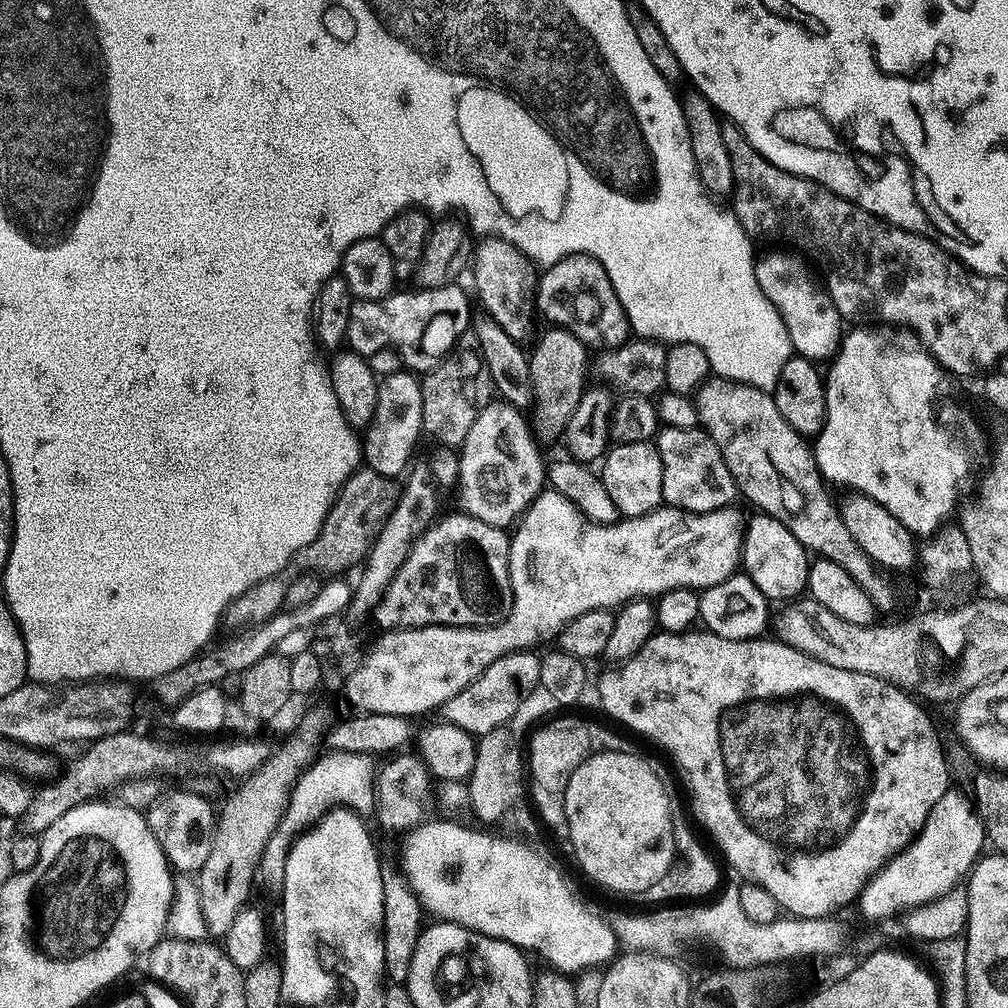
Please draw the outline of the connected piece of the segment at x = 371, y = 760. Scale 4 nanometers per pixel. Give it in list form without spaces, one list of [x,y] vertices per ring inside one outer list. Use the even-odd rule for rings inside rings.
[[[329,751],[317,757],[315,764],[300,776],[292,792],[289,809],[296,812],[296,820],[306,828],[319,823],[335,808],[349,808],[360,816],[371,815],[376,809],[376,777],[378,764],[375,757],[354,754],[352,751]]]

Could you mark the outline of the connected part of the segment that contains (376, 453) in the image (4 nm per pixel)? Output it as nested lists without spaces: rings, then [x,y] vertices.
[[[408,370],[395,372],[379,381],[378,406],[362,436],[363,463],[378,474],[399,477],[399,472],[412,460],[412,451],[422,437],[424,426],[420,385],[421,381]]]

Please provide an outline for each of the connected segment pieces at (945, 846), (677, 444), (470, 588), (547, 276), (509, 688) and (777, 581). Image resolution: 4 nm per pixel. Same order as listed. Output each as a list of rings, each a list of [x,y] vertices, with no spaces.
[[[949,790],[934,802],[934,810],[930,810],[924,828],[915,840],[868,881],[860,894],[858,907],[870,919],[884,920],[896,911],[928,904],[944,896],[971,873],[982,855],[980,847],[985,844],[984,824],[973,801],[956,790]]]
[[[661,427],[654,440],[662,458],[663,503],[687,512],[713,512],[737,499],[736,479],[730,474],[718,446],[703,428]]]
[[[467,514],[459,515],[448,516],[445,520],[443,518],[437,519],[417,538],[416,545],[412,547],[406,562],[402,564],[402,570],[398,570],[394,582],[390,582],[388,593],[383,596],[376,607],[374,620],[381,624],[381,629],[424,628],[428,624],[451,624],[454,628],[487,628],[499,624],[500,621],[505,620],[510,614],[512,609],[512,583],[510,582],[510,570],[508,569],[509,533],[503,528],[495,528],[473,516]]]
[[[575,252],[572,256],[563,256],[556,264],[547,265],[543,269],[536,286],[536,306],[541,317],[549,320],[549,325],[567,328],[575,334],[585,346],[601,344],[601,349],[618,348],[629,339],[630,329],[628,315],[622,310],[622,302],[618,302],[618,294],[606,274],[600,260],[588,256],[585,252]]]
[[[525,650],[504,655],[491,663],[475,682],[447,701],[442,709],[443,717],[447,723],[456,724],[473,737],[482,737],[509,723],[520,702],[540,685],[540,676],[541,664],[535,653]]]
[[[756,514],[747,521],[744,530],[743,571],[752,579],[754,586],[762,590],[769,602],[791,602],[801,595],[808,586],[810,556],[804,545],[778,522],[767,514]]]

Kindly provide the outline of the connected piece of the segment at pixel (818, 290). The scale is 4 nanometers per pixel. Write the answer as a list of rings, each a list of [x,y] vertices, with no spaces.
[[[784,251],[788,252],[768,252],[757,259],[758,286],[762,286],[762,294],[766,294],[768,301],[778,310],[790,334],[793,353],[813,362],[827,361],[835,356],[840,347],[842,317],[834,306],[827,287],[821,283],[815,271],[812,273],[808,269],[809,261],[795,251]]]

